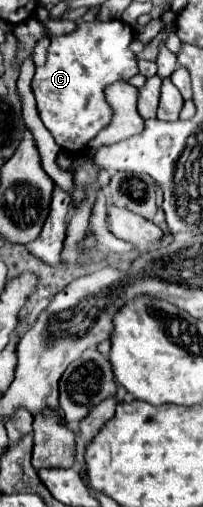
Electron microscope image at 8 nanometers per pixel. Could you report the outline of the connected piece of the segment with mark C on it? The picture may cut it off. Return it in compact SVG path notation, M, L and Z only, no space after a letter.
M119 19L79 21L75 31L51 37L47 63L35 69L31 87L39 117L61 149L83 155L89 141L113 121L113 109L105 101L103 89L117 81L129 81L139 73L137 57L129 47L131 41L133 27Z

